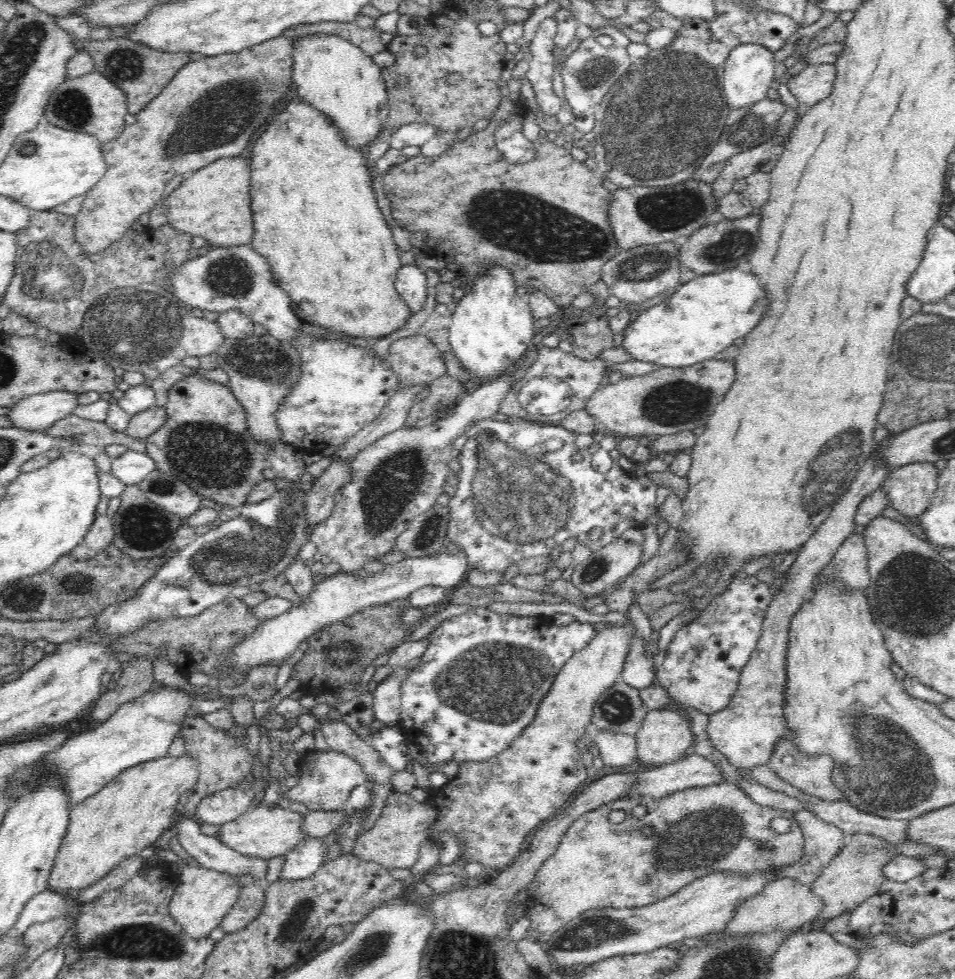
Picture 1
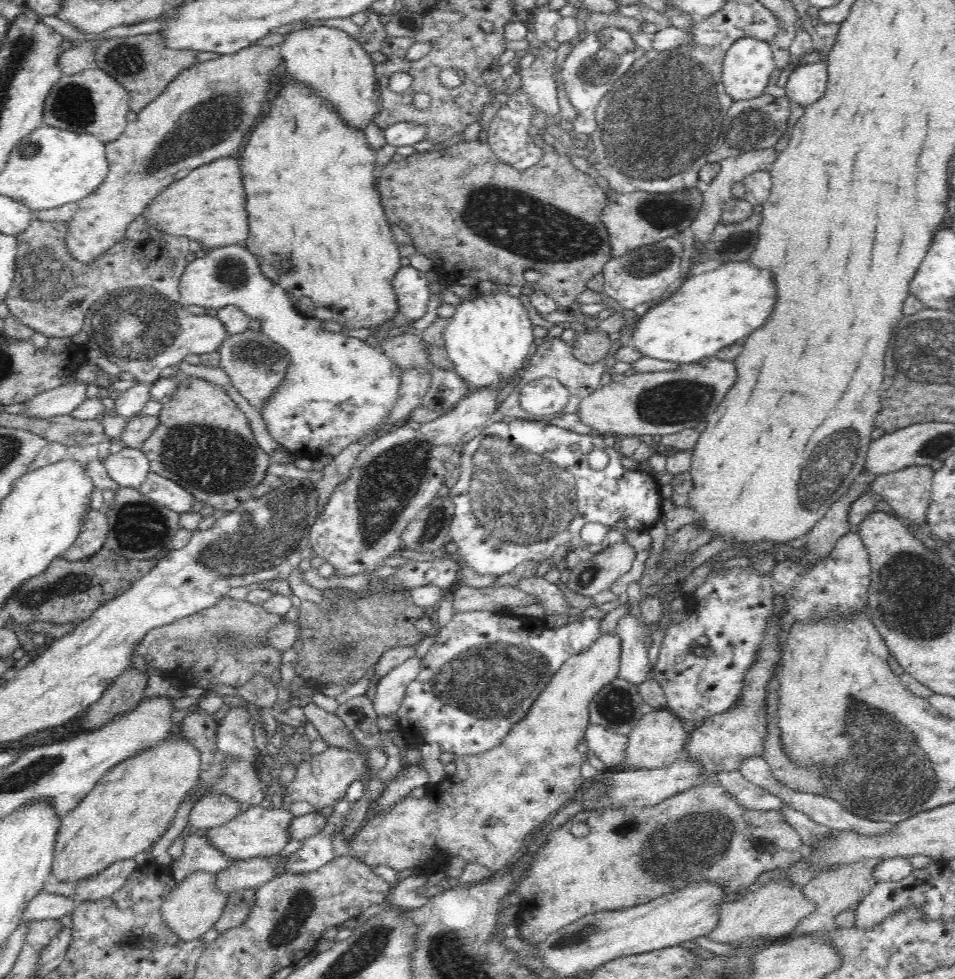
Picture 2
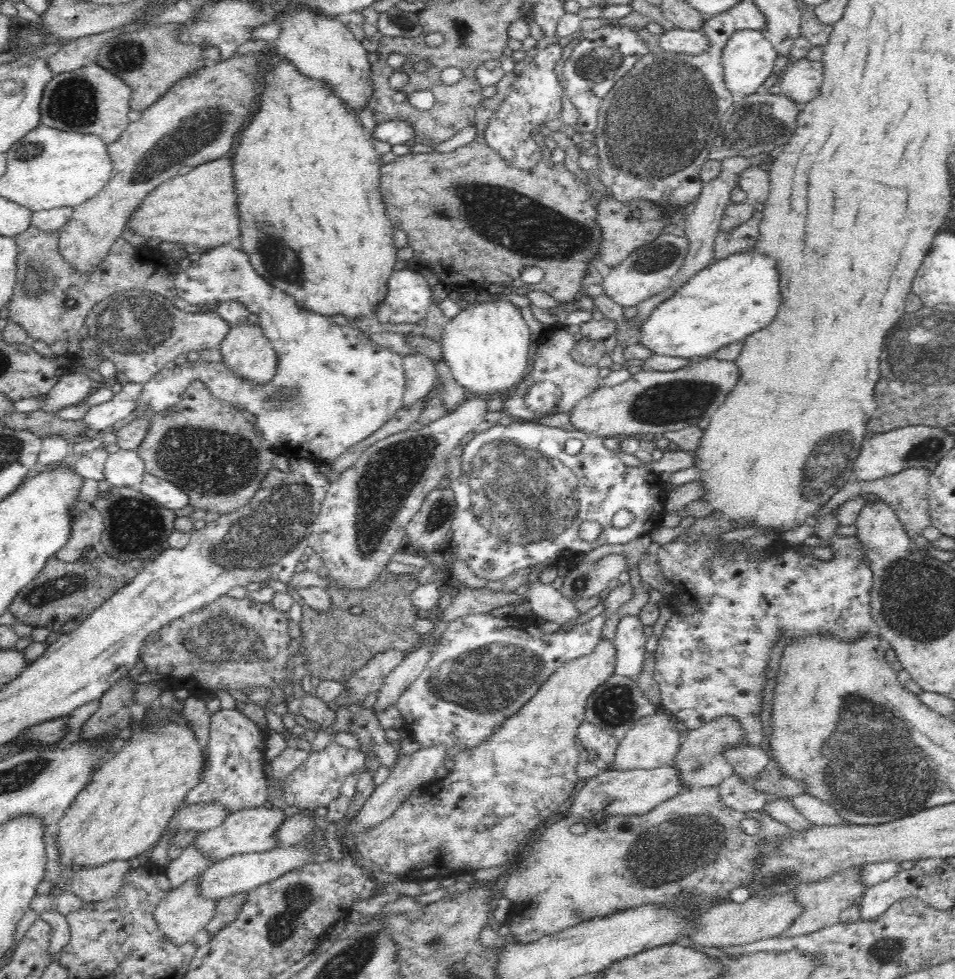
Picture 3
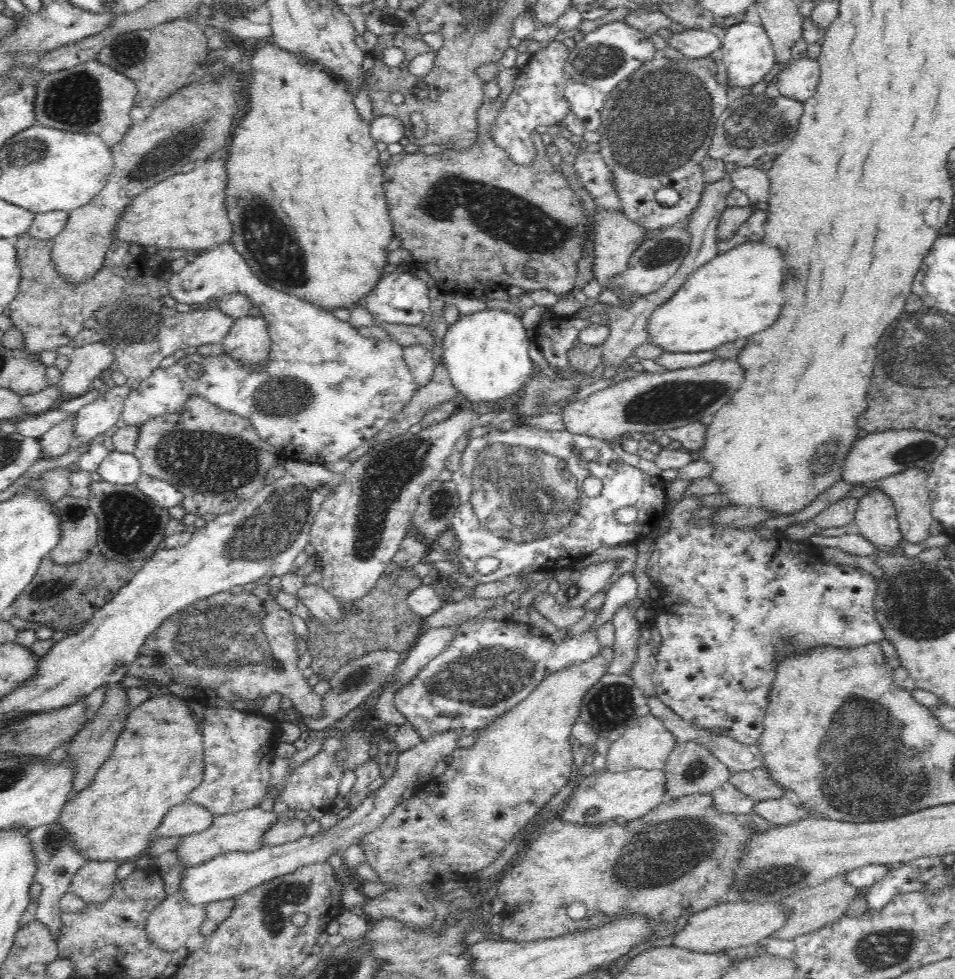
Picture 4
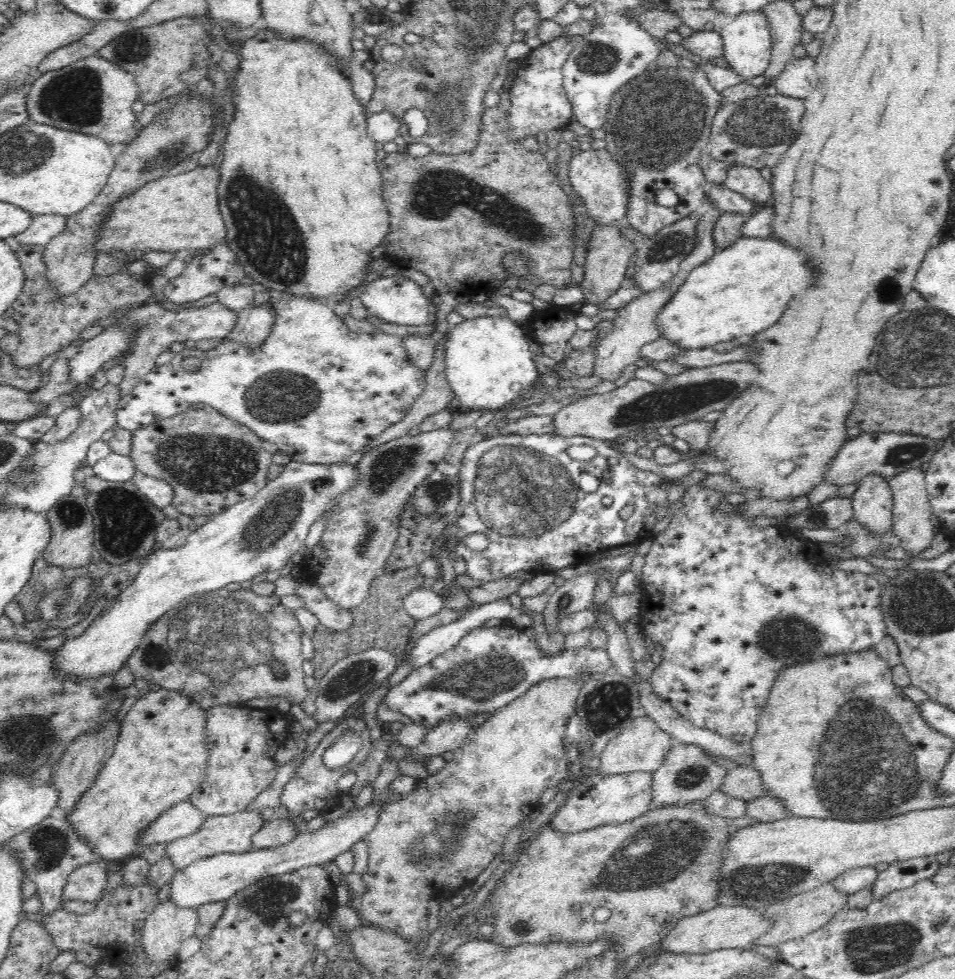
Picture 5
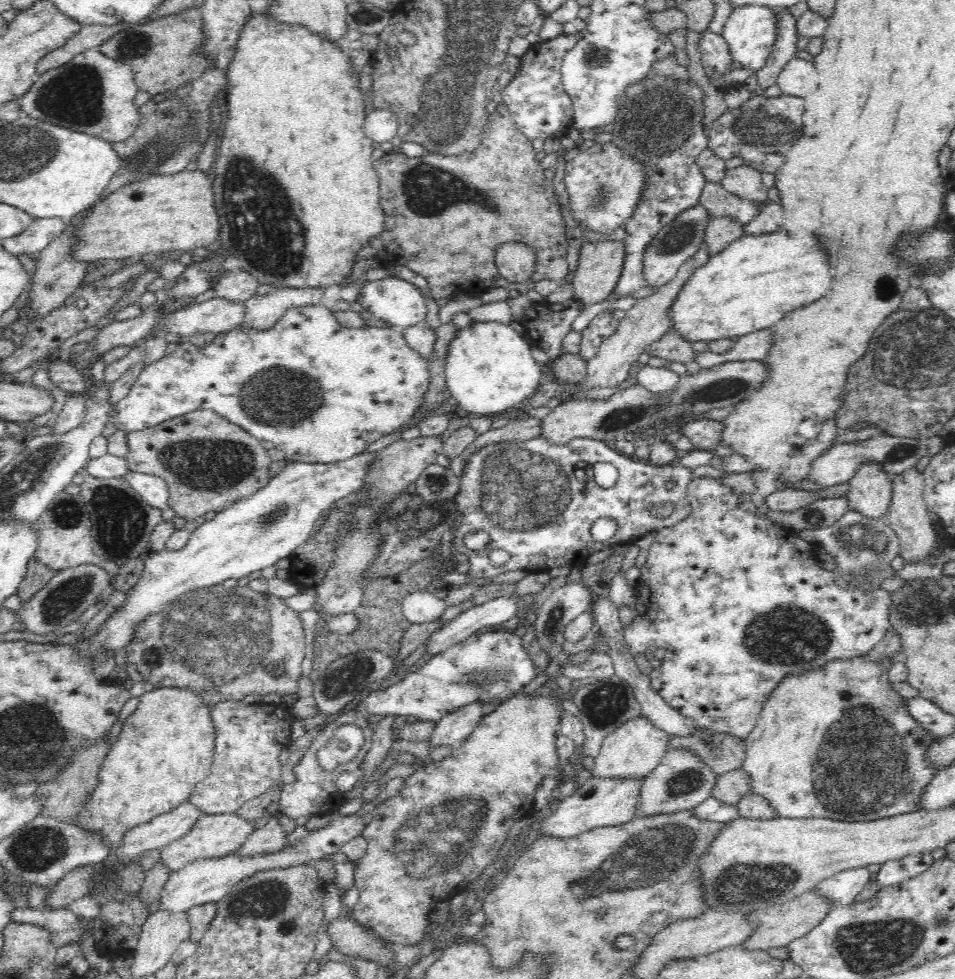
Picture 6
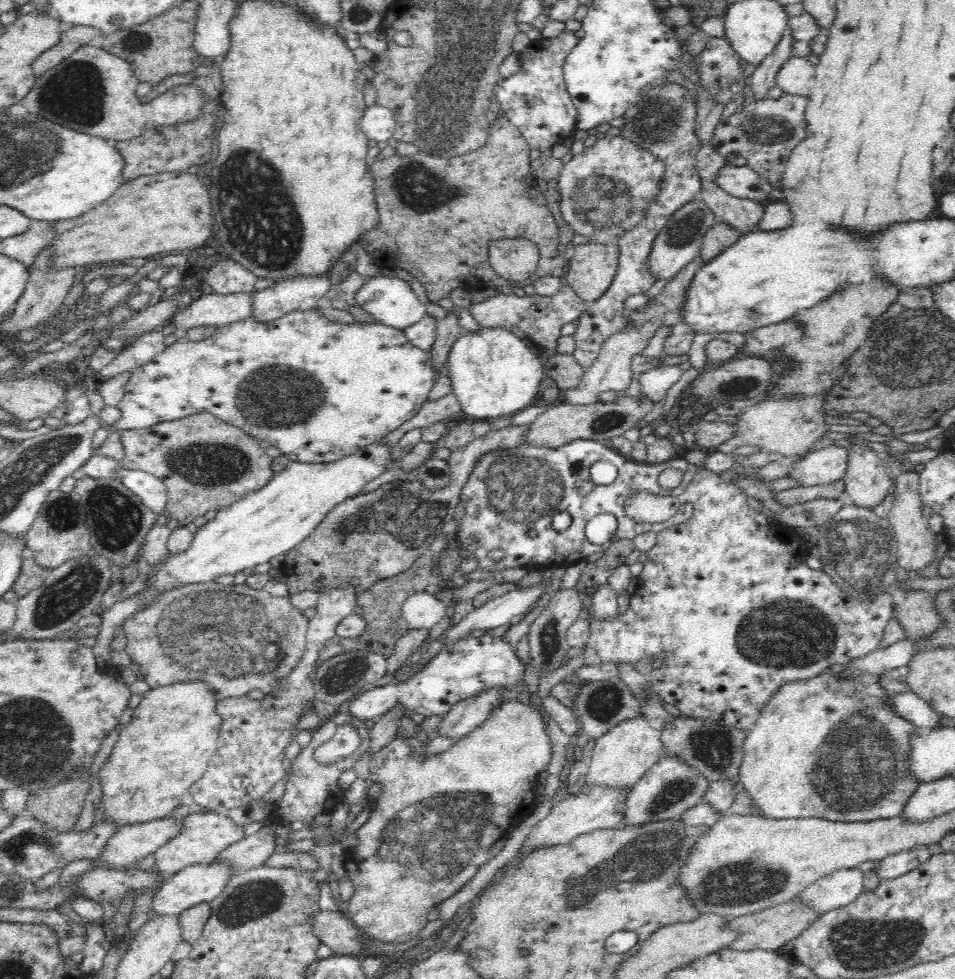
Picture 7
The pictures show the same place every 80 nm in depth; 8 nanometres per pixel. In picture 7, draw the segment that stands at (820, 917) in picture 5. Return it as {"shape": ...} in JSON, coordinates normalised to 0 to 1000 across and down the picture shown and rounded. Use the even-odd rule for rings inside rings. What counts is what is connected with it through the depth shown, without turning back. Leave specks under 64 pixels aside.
{"shape":[[[836,917],[829,920],[810,924],[794,932],[780,934],[777,937],[764,938],[762,941],[762,949],[771,951],[773,958],[766,961],[765,968],[769,970],[784,971],[790,969],[800,969],[815,971],[815,969],[823,962],[829,961],[842,950],[846,950],[846,946],[851,944],[859,938],[851,927],[842,924]]]}

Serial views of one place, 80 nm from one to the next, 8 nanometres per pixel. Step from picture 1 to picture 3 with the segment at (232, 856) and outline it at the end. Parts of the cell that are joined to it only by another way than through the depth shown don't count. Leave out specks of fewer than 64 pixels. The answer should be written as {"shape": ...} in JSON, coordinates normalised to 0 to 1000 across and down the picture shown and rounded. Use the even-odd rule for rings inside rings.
{"shape":[[[200,861],[192,868],[192,872],[179,878],[174,885],[173,895],[178,898],[180,908],[192,905],[195,901],[205,898],[212,891],[216,891],[226,878],[216,877],[212,871]]]}

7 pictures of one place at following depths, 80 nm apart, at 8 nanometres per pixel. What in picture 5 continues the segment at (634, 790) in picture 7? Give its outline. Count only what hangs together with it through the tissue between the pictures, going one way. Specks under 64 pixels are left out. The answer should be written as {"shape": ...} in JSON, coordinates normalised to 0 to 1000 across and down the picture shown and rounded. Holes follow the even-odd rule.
{"shape":[[[707,758],[696,772],[693,782],[684,789],[682,825],[693,825],[704,821],[718,823],[723,819],[738,818],[748,808],[755,805],[761,785],[748,779],[734,762]]]}

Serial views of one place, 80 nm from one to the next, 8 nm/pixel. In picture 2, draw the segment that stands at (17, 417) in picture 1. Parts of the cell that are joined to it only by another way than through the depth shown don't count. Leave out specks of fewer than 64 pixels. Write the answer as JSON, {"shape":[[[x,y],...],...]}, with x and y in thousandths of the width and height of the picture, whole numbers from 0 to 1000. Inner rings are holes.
{"shape":[[[82,388],[82,390],[73,390],[73,392],[44,400],[34,410],[27,412],[28,419],[24,420],[23,423],[41,429],[74,424],[75,419],[91,409],[91,394]]]}

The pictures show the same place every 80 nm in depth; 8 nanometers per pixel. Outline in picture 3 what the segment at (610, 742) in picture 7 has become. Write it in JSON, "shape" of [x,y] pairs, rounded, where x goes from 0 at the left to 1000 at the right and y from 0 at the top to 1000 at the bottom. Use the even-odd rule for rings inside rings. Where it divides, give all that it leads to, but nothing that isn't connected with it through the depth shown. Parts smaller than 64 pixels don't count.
{"shape":[[[696,725],[681,729],[681,731],[673,731],[664,740],[664,744],[660,744],[653,754],[648,756],[642,777],[637,780],[638,787],[681,787],[704,781],[715,755],[714,747],[710,745],[712,742],[713,739]]]}

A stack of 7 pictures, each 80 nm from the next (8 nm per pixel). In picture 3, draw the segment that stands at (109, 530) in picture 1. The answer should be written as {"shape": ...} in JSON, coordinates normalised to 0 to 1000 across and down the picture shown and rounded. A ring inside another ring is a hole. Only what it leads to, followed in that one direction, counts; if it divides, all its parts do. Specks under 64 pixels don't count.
{"shape":[[[80,512],[74,520],[75,544],[72,545],[70,556],[58,566],[65,574],[86,572],[91,562],[106,554],[109,543],[109,529],[94,513]]]}

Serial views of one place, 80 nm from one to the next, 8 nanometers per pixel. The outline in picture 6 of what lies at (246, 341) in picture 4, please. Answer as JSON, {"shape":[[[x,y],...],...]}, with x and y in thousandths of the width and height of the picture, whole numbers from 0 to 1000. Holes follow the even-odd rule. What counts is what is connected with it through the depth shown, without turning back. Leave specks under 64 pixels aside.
{"shape":[[[295,293],[290,298],[266,301],[255,308],[258,321],[250,333],[253,336],[282,336],[304,315],[336,309],[338,300],[337,293]]]}

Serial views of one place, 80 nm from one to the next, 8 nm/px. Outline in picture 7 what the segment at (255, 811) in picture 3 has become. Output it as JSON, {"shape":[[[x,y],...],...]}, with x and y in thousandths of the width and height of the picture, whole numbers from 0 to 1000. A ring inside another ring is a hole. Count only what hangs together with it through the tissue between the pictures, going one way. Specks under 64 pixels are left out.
{"shape":[[[213,828],[200,830],[192,836],[187,851],[161,870],[163,877],[161,889],[168,890],[172,898],[176,898],[197,885],[220,884],[224,882],[224,877],[231,868],[258,855],[254,845],[251,842],[245,842],[234,830]]]}

